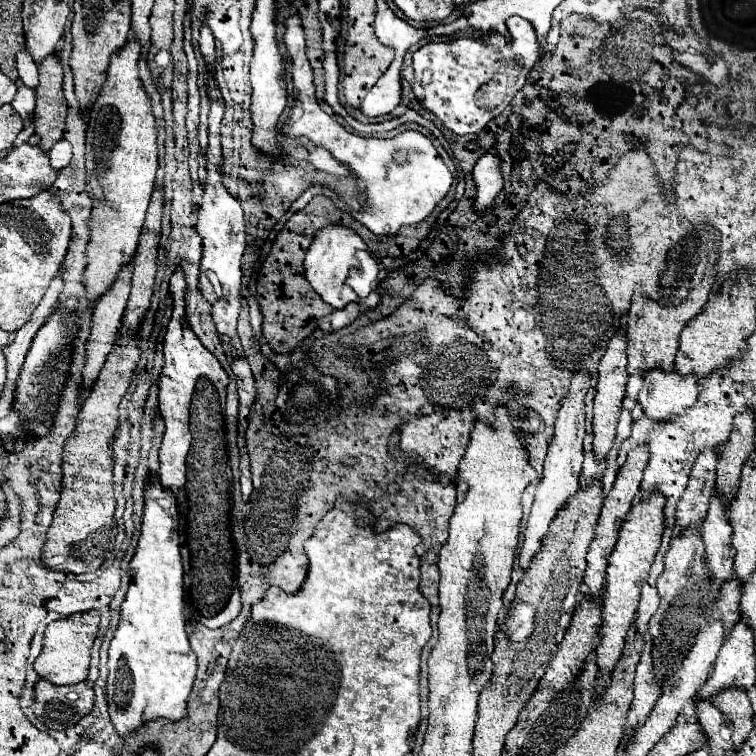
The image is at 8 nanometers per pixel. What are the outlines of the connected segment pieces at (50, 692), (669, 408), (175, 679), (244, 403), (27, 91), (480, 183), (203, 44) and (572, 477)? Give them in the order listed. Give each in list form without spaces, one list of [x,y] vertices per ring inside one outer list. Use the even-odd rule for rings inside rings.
[[[42,679],[34,687],[34,691],[36,691],[36,699],[34,699],[32,709],[38,715],[38,719],[42,719],[44,725],[50,727],[50,729],[66,729],[66,727],[72,727],[84,715],[88,715],[92,711],[92,707],[94,707],[94,689],[88,683],[60,687],[60,685],[54,685],[54,683]]]
[[[654,367],[644,375],[644,387],[638,395],[638,403],[646,415],[654,421],[664,421],[670,415],[678,415],[692,407],[698,397],[698,377],[680,375],[676,369],[664,371]]]
[[[156,477],[148,479],[148,487],[144,491],[146,507],[142,515],[142,535],[130,561],[132,583],[122,603],[122,619],[110,643],[110,675],[106,685],[108,697],[108,715],[120,737],[128,737],[136,733],[140,727],[150,723],[152,719],[164,717],[170,721],[180,721],[186,717],[186,701],[190,697],[194,679],[196,679],[196,655],[188,643],[184,625],[184,571],[180,557],[180,535],[178,535],[178,509],[176,497],[172,491],[162,489]]]
[[[236,377],[238,381],[238,395],[240,395],[240,419],[250,419],[250,407],[256,397],[254,377]]]
[[[22,85],[22,87],[18,89],[18,93],[16,93],[16,99],[12,99],[10,105],[20,113],[22,119],[28,119],[28,115],[34,111],[34,101],[36,101],[34,89]]]
[[[494,153],[482,155],[474,167],[474,183],[478,187],[478,197],[474,203],[474,209],[478,213],[492,209],[496,195],[502,191],[504,181],[500,175],[500,159]]]
[[[202,27],[202,31],[200,31],[200,51],[214,53],[214,35],[208,27]]]
[[[580,369],[572,375],[570,379],[570,389],[566,393],[566,399],[562,399],[562,407],[558,411],[556,417],[556,425],[554,425],[554,437],[550,441],[548,447],[548,455],[544,459],[544,473],[540,479],[540,485],[536,489],[536,497],[534,497],[534,505],[528,517],[528,525],[524,531],[524,543],[520,549],[520,565],[526,569],[530,559],[538,553],[538,549],[542,547],[542,537],[548,531],[550,521],[554,519],[554,515],[558,513],[558,509],[562,509],[562,505],[566,505],[568,497],[572,497],[578,487],[580,487],[580,471],[582,471],[582,441],[586,435],[586,409],[584,409],[584,399],[586,393],[590,389],[590,373],[586,369]]]

